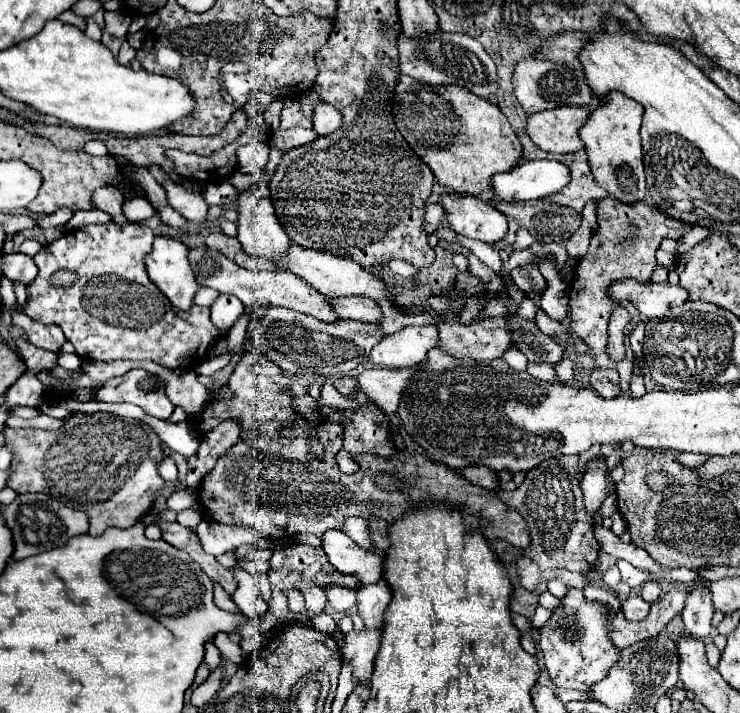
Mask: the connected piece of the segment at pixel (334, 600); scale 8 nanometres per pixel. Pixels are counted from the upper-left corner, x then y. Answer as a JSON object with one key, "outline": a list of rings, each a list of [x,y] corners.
{"outline":[[[327,587],[325,589],[327,595],[327,609],[326,612],[339,618],[339,613],[346,614],[353,611],[355,607],[355,589],[347,589],[347,587]]]}

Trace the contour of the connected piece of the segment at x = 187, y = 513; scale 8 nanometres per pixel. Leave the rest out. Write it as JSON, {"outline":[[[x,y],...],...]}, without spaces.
{"outline":[[[192,509],[179,511],[177,513],[177,521],[184,527],[195,529],[196,526],[202,521],[202,513],[194,511]]]}

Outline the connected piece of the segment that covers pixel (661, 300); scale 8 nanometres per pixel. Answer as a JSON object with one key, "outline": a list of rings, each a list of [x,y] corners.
{"outline":[[[627,279],[611,287],[611,297],[619,303],[629,299],[629,303],[641,311],[643,319],[653,319],[653,317],[663,317],[673,307],[683,305],[689,299],[689,291],[679,285],[669,285],[669,283],[641,285]]]}

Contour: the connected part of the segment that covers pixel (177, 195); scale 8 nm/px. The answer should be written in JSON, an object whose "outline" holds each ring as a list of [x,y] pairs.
{"outline":[[[167,181],[163,187],[167,191],[169,207],[173,207],[177,213],[181,213],[189,221],[197,221],[197,223],[205,221],[207,203],[203,199],[201,189],[199,191],[185,191],[183,187],[179,187],[173,181]]]}

